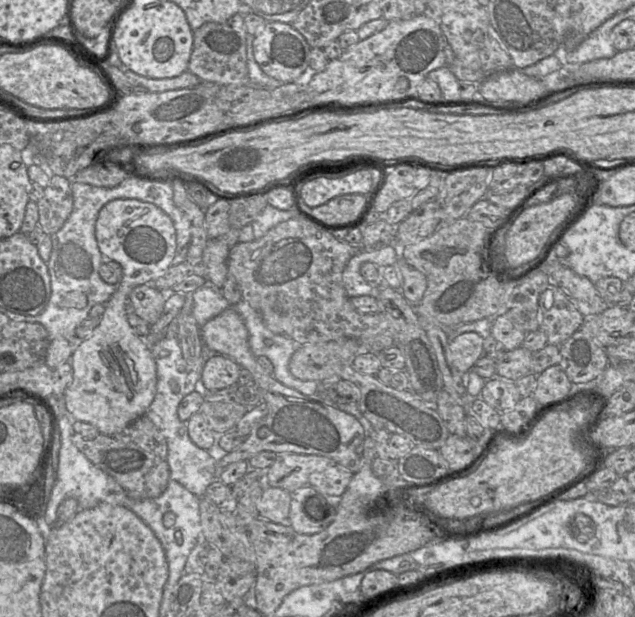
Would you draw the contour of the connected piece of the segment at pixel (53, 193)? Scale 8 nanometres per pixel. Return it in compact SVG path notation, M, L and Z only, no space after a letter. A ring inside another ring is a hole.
M51 176L44 190L44 196L37 202L39 226L47 235L59 231L73 209L72 180L60 176Z

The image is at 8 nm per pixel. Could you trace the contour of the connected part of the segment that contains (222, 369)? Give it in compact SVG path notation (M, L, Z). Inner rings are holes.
M214 354L202 369L200 389L204 393L223 390L238 383L241 367L231 358Z

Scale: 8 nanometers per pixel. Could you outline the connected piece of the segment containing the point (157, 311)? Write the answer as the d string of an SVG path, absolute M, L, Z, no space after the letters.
M142 284L132 289L129 301L136 314L152 325L162 314L166 295L167 292L155 288L152 284Z

